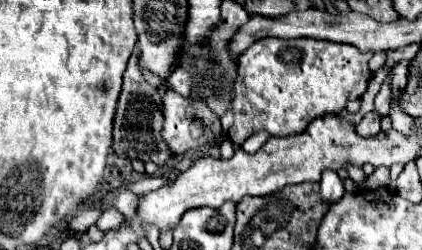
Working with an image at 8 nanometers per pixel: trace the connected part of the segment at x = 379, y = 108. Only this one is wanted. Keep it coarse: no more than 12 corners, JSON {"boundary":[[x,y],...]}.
{"boundary":[[388,73],[374,101],[375,111],[388,115],[391,85]]}

